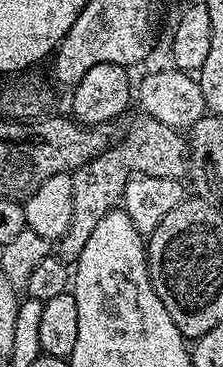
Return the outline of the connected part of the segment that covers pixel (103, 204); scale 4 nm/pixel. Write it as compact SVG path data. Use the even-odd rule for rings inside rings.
M139 115L124 133L122 130L121 136L111 148L71 174L73 219L69 219L69 231L65 231L65 235L57 242L59 260L66 263L79 260L81 251L85 251L85 243L89 243L89 235L93 235L93 227L97 227L103 216L122 202L127 182L136 171L142 175L179 179L188 172L188 169L189 154L184 134L173 127L165 127L165 123L157 119Z

